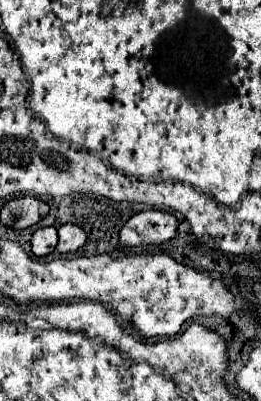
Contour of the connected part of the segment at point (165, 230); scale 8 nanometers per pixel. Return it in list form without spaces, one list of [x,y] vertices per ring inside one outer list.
[[[157,209],[135,213],[121,229],[119,243],[125,247],[165,243],[177,235],[177,217]]]

